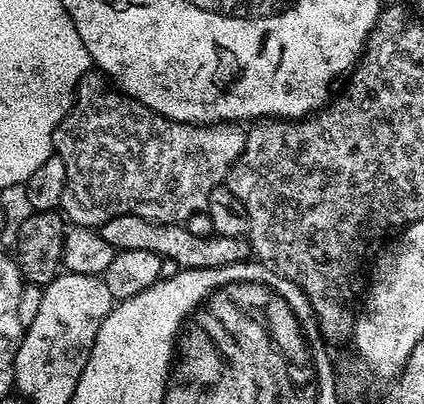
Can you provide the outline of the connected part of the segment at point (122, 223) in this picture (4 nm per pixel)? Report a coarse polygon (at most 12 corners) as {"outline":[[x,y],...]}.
{"outline":[[135,215],[100,228],[115,252],[148,249],[185,269],[251,258],[245,238],[200,237]]}

